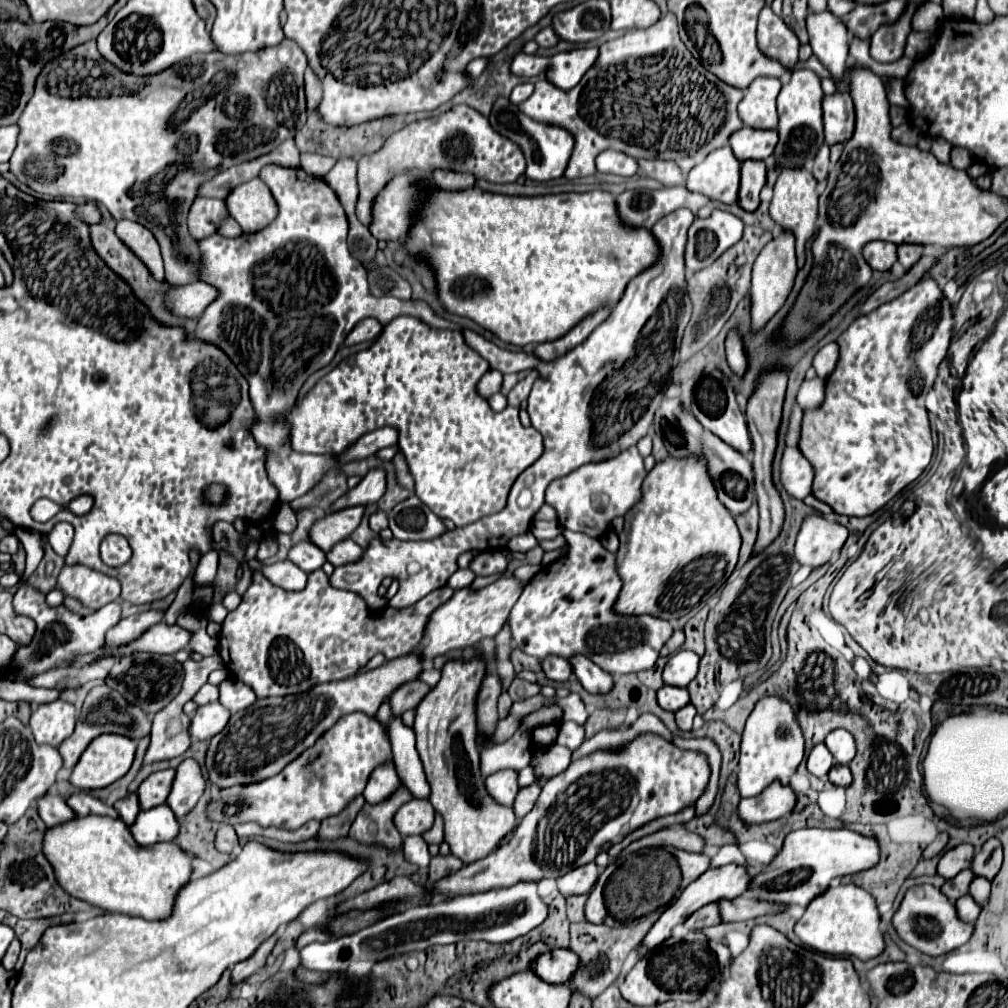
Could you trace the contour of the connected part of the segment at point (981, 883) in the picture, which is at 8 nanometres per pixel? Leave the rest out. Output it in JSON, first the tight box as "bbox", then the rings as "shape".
{"bbox":[970,877,990,905],"shape":[[[974,877],[970,883],[970,895],[974,897],[976,903],[986,905],[988,897],[990,897],[990,881],[982,879],[982,877]]]}

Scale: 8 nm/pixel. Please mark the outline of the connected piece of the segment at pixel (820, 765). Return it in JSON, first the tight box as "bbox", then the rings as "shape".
{"bbox":[806,743,834,779],"shape":[[[818,743],[810,749],[808,753],[808,759],[806,759],[806,765],[808,765],[808,771],[820,779],[826,779],[830,767],[834,765],[834,759],[832,759],[832,753],[828,751],[826,743]]]}

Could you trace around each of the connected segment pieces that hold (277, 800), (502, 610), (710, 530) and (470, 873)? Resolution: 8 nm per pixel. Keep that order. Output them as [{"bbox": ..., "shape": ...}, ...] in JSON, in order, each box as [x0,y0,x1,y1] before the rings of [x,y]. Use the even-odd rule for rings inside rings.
[{"bbox":[208,713,392,829],"shape":[[[350,713],[338,719],[338,723],[318,739],[318,743],[284,767],[282,773],[256,785],[236,787],[236,801],[226,801],[224,789],[208,807],[208,817],[220,823],[246,823],[256,821],[262,827],[276,825],[284,829],[298,829],[310,819],[326,819],[340,813],[348,801],[360,795],[368,783],[376,765],[392,759],[390,737],[378,719],[364,713]],[[308,757],[314,761],[306,763]],[[244,803],[244,807],[240,807]]]},{"bbox":[420,577,524,659],"shape":[[[500,577],[494,583],[482,587],[482,589],[460,589],[454,591],[454,595],[434,611],[430,617],[424,639],[420,643],[422,657],[424,659],[434,659],[436,655],[444,655],[452,649],[464,649],[464,647],[474,647],[478,641],[484,637],[494,637],[502,625],[508,619],[508,613],[516,599],[520,597],[524,589],[524,583],[516,577]]]},{"bbox":[614,457,740,619],"shape":[[[666,457],[656,463],[642,483],[642,499],[624,519],[626,525],[616,553],[616,567],[622,579],[622,591],[614,603],[618,615],[680,619],[712,587],[720,587],[736,567],[740,533],[732,513],[718,501],[706,463],[700,457]]]},{"bbox":[434,733,710,899],"shape":[[[640,733],[634,741],[614,751],[594,751],[572,761],[566,771],[548,779],[532,811],[516,827],[510,843],[434,883],[434,895],[450,899],[460,893],[508,887],[522,879],[562,877],[594,861],[600,851],[620,843],[638,827],[694,805],[706,791],[708,779],[710,765],[706,755],[678,749],[656,733]],[[588,819],[590,823],[586,823]]]}]

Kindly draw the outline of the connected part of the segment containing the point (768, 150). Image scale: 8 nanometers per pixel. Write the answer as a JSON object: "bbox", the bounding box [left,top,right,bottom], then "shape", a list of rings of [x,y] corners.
{"bbox":[730,127,778,161],"shape":[[[742,127],[730,135],[730,147],[738,161],[748,159],[766,159],[772,155],[778,143],[776,131],[756,131],[750,127]]]}

